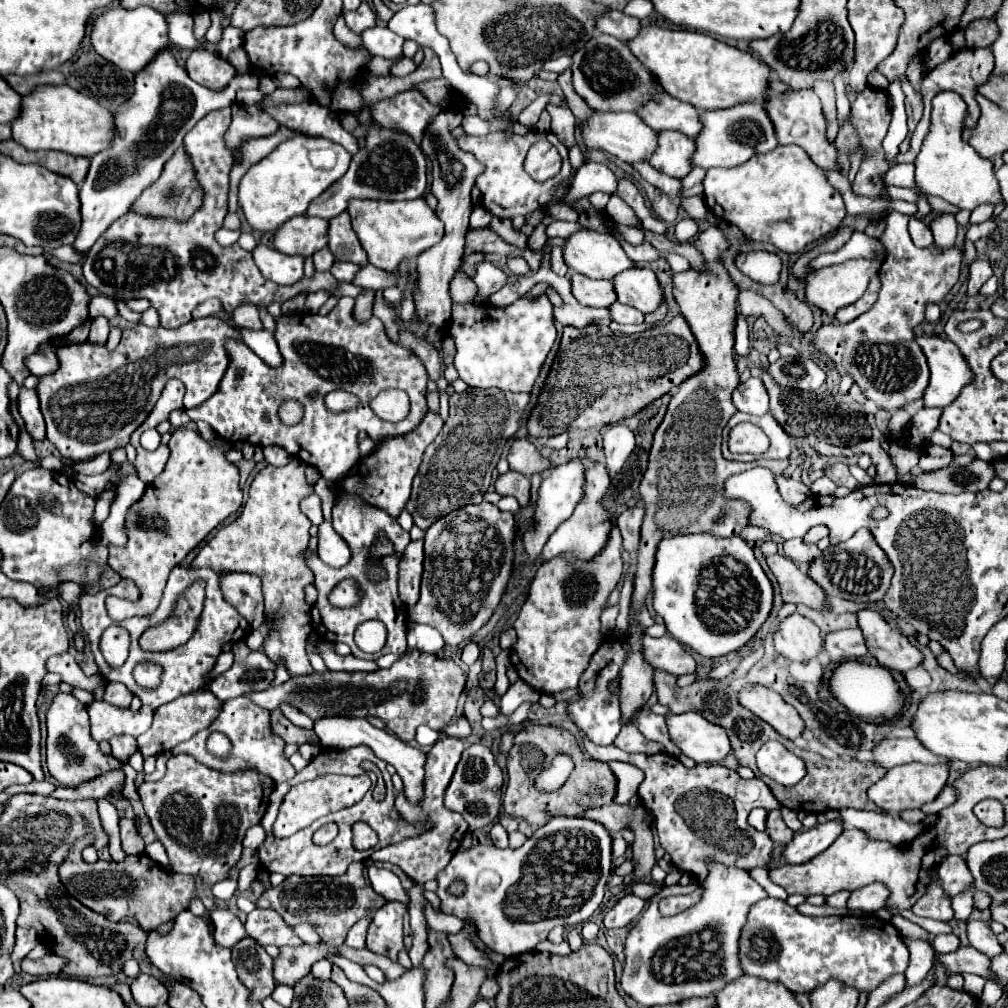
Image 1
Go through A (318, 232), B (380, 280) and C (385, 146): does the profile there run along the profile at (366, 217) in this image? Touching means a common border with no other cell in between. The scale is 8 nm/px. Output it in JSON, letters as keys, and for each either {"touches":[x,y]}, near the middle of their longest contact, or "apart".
{"A":"apart","B":{"touches":[381,268]},"C":{"touches":[380,200]}}

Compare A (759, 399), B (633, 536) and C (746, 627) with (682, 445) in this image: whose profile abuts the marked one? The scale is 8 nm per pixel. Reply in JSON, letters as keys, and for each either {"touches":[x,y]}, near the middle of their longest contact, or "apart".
{"A":{"touches":[732,399]},"B":{"touches":[640,527]},"C":{"touches":[682,534]}}

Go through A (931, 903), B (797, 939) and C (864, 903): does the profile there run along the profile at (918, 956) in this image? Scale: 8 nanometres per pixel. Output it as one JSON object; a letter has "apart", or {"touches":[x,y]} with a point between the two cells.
{"A":"apart","B":{"touches":[908,953]},"C":"apart"}

